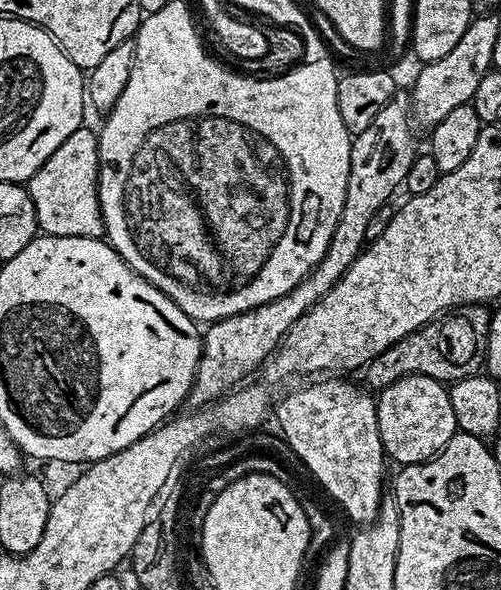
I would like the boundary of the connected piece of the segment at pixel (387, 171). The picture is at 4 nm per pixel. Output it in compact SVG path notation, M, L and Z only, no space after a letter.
M396 91L392 95L392 99L388 99L388 103L384 103L384 107L380 107L376 119L372 119L372 123L368 123L368 127L364 127L364 131L353 134L350 142L350 166L348 167L348 187L344 195L344 207L340 211L340 219L336 223L336 231L332 231L328 251L324 251L320 263L316 263L314 270L295 289L288 291L288 295L270 301L266 305L244 311L240 315L232 315L219 321L209 322L205 326L202 333L200 363L194 376L194 386L191 387L188 398L189 404L194 404L191 406L205 407L239 388L249 378L246 377L249 373L256 372L269 359L270 353L272 357L272 354L281 345L284 335L292 327L292 323L296 323L296 319L300 319L300 315L308 312L321 297L328 295L328 291L342 278L344 271L348 271L348 267L352 267L352 263L367 244L368 222L371 221L372 215L376 215L376 211L380 211L380 207L391 204L390 196L400 189L408 175L408 167L412 167L416 156L413 128L415 129L412 124L411 94Z

